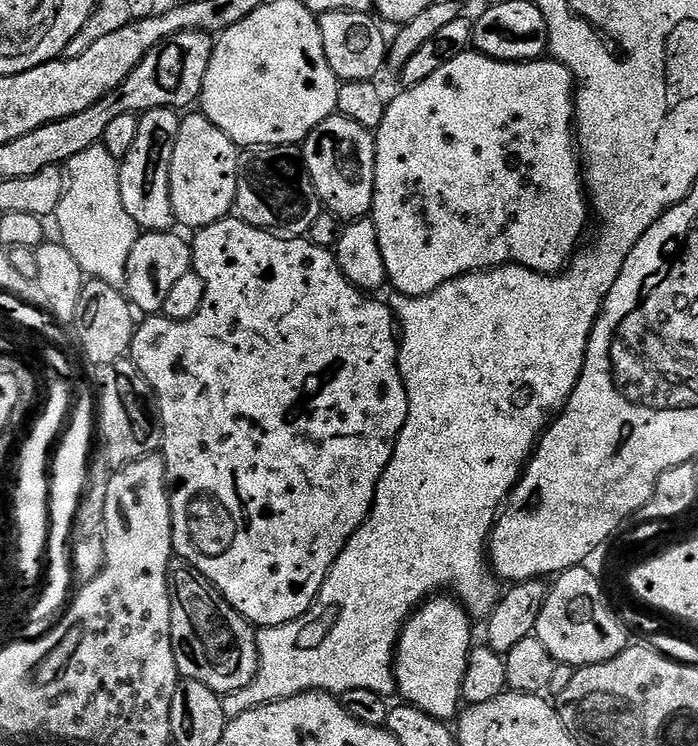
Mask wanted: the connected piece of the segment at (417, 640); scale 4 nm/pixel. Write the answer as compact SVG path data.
M448 594L433 595L413 612L396 643L396 691L401 701L436 720L452 722L457 719L462 708L462 678L474 647L471 623L463 604Z

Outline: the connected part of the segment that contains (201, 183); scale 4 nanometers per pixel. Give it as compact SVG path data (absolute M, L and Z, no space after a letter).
M203 114L181 119L170 170L172 209L181 225L199 230L225 219L233 211L242 171L240 152L235 142Z

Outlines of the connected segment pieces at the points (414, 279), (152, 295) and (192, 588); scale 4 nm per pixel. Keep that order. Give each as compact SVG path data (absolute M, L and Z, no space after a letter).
M475 50L466 51L458 58L446 62L438 70L434 70L434 74L430 74L430 78L426 78L426 82L422 82L413 88L400 90L400 93L393 100L391 97L387 101L384 109L382 126L375 129L374 135L376 138L376 169L374 170L374 202L372 203L370 218L378 230L378 246L382 250L382 262L386 266L386 274L388 275L387 283L389 285L393 284L396 287L395 291L399 295L425 296L434 290L438 290L438 286L442 286L459 276L464 276L467 272L498 268L502 264L520 264L524 268L529 268L535 272L555 274L561 271L571 261L572 257L576 255L578 249L581 247L582 241L585 239L585 237L583 238L584 231L588 228L588 216L590 220L590 201L586 195L586 180L582 175L582 164L578 159L577 149L574 147L574 81L566 65L560 64L551 58L526 60L522 64L511 64L510 62L502 62L501 60L484 56Z
M144 232L137 235L126 262L126 295L135 311L143 314L160 314L170 290L182 274L193 271L192 246L187 239L170 232Z
M174 558L168 563L170 638L174 662L185 680L202 682L217 694L240 690L258 670L258 646L253 625L224 601L190 562Z

